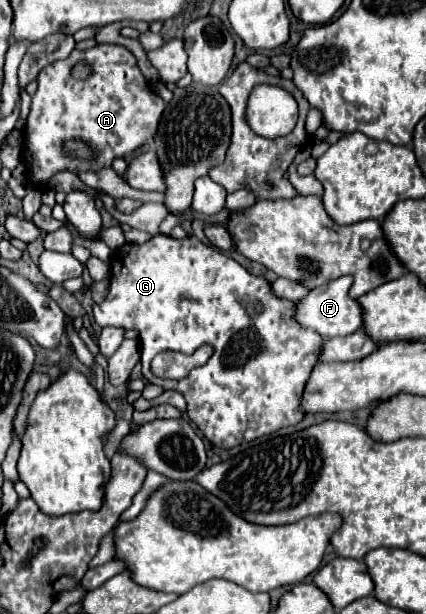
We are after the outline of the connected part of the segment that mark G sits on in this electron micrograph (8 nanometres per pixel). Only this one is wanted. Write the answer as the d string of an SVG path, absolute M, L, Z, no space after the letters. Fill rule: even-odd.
M156 234L144 244L124 244L110 256L110 288L102 304L94 304L94 320L104 326L138 328L142 348L142 374L148 382L166 390L178 390L188 404L190 420L216 448L234 448L252 442L264 434L294 426L304 418L302 394L310 372L320 362L324 338L310 328L302 328L294 314L296 304L282 300L270 288L264 276L252 276L230 256L202 244L196 236L176 240L166 234ZM202 344L214 346L214 356L198 370L182 380L164 380L152 374L150 360L162 350L192 352Z

